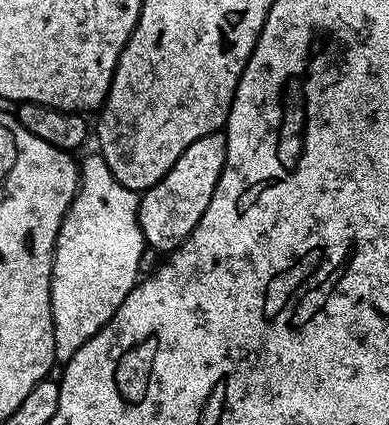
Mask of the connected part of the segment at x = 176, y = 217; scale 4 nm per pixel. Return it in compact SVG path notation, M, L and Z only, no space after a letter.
M224 132L203 135L203 139L195 139L183 155L150 189L140 194L137 206L137 221L141 224L141 233L150 250L165 249L172 251L192 233L203 219L203 211L207 211L207 203L211 203L211 195L215 195L215 187L221 178L225 166L227 143Z

